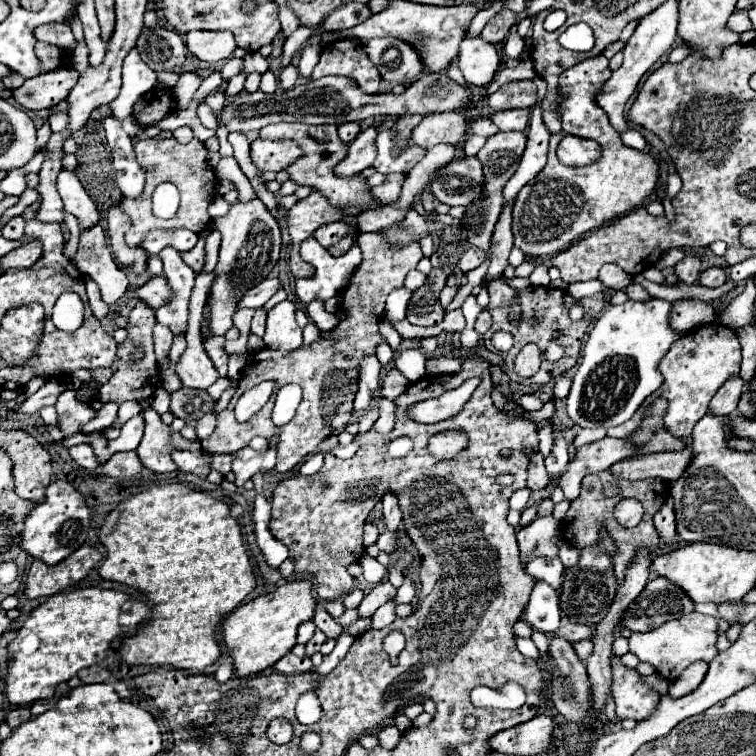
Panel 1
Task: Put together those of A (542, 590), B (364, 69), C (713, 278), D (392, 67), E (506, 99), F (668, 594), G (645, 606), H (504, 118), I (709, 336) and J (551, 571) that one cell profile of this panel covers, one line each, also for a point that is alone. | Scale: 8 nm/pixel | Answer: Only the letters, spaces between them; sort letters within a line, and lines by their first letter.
A
B
C
D
E
F G
H
I
J

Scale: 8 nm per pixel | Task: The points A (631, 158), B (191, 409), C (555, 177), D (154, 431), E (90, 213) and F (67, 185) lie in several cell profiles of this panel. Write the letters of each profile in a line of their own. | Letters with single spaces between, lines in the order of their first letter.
A C
B
D
E F

